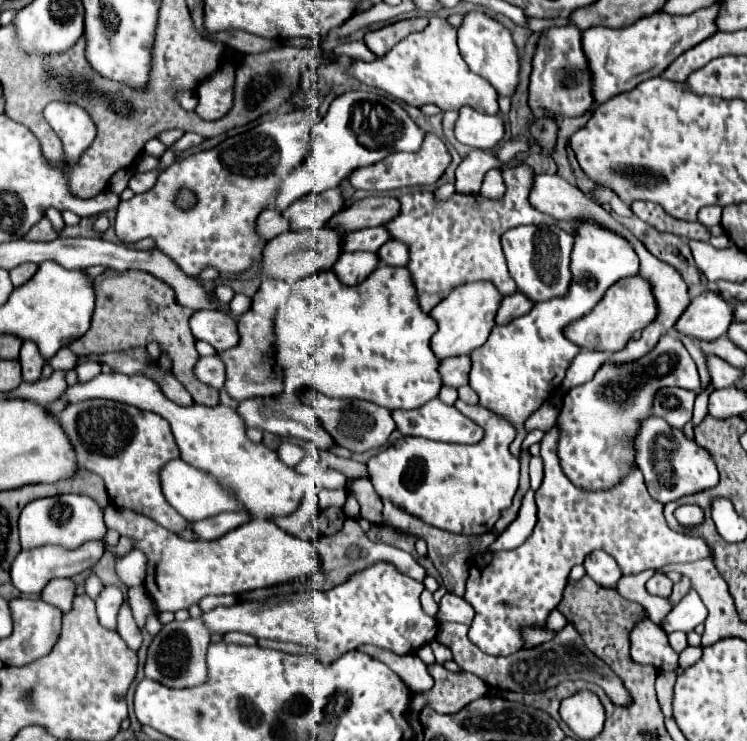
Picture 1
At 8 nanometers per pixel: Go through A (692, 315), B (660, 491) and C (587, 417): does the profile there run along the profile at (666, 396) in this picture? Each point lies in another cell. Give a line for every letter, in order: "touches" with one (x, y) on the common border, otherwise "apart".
A: apart
B: touches (666, 422)
C: touches (670, 386)

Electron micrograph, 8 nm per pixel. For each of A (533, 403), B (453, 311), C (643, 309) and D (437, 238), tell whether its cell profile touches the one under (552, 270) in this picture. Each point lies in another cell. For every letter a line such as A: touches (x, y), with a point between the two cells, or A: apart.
A: touches (571, 278)
B: apart
C: apart
D: touches (529, 224)

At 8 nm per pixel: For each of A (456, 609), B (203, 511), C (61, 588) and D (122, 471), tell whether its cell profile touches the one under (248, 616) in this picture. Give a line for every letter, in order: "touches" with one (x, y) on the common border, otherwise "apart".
A: touches (435, 620)
B: apart
C: apart
D: apart

